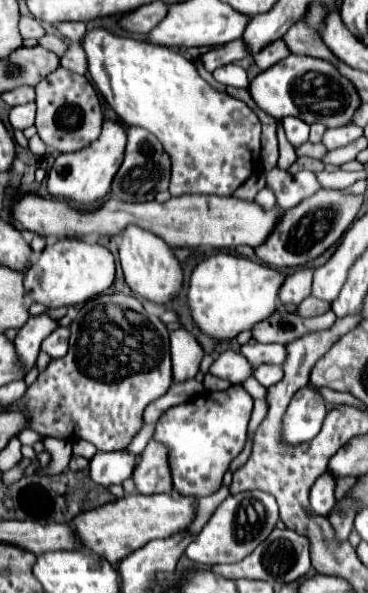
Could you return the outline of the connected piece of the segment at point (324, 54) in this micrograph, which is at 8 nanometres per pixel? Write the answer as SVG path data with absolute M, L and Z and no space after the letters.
M297 22L295 26L289 28L289 32L283 36L283 40L285 40L285 44L289 46L291 52L333 60L333 54L329 54L329 48L325 48L325 44L317 44L317 48L313 48L313 44L309 44L307 34L309 32L305 32L305 28L301 28L301 22Z

